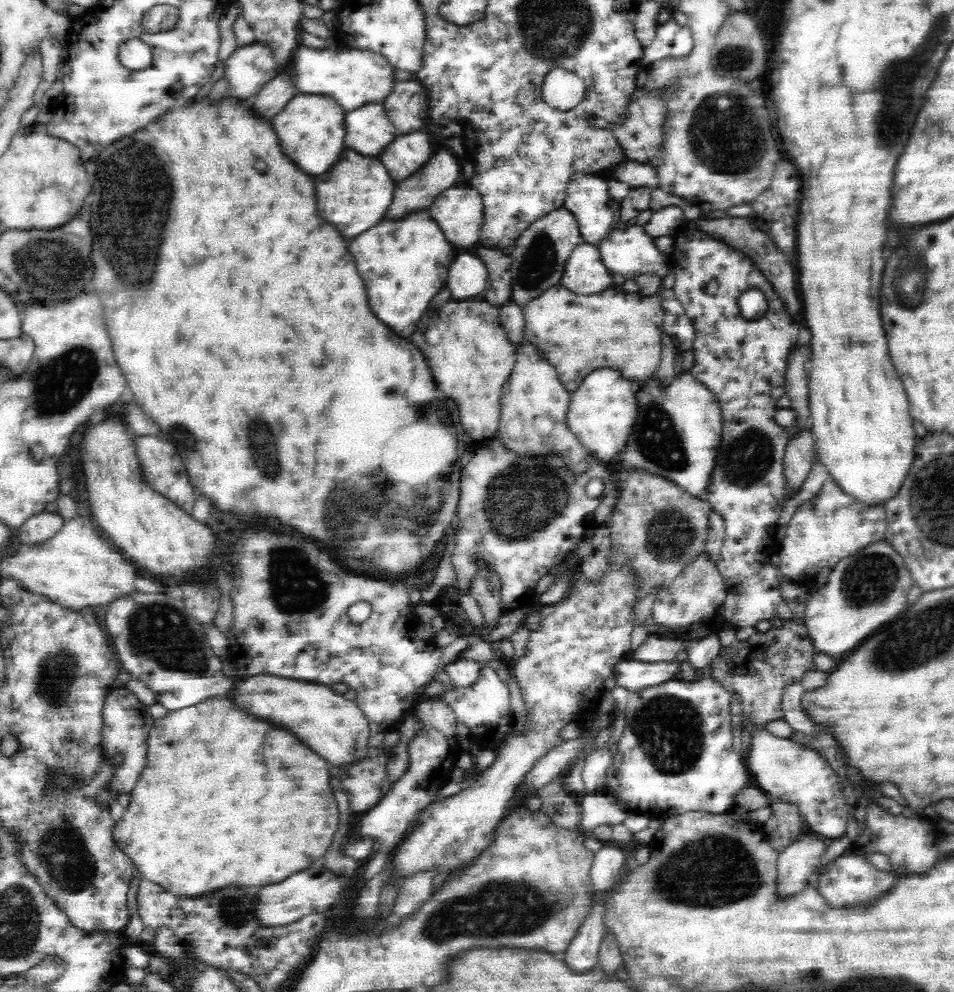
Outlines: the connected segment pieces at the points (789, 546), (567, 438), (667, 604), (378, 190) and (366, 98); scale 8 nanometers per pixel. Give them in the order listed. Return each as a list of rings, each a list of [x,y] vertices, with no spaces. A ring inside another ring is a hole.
[[[829,475],[819,491],[797,508],[779,538],[779,545],[775,546],[781,560],[781,573],[790,581],[811,582],[824,568],[832,570],[845,557],[882,541],[886,529],[886,513],[882,505],[865,506],[857,502]]]
[[[524,340],[516,347],[516,364],[501,392],[501,413],[495,436],[500,437],[512,452],[535,455],[555,453],[560,463],[570,466],[572,473],[585,473],[589,467],[590,453],[570,431],[567,423],[571,394],[564,390],[555,368],[544,359],[535,345]]]
[[[704,552],[703,555],[697,556],[688,566],[688,570],[680,573],[669,587],[656,593],[652,614],[656,624],[664,626],[666,630],[680,630],[682,626],[690,626],[700,618],[710,619],[715,615],[716,609],[721,607],[726,596],[724,579],[717,566],[710,563],[708,555]]]
[[[348,148],[342,152],[334,168],[322,176],[314,176],[314,182],[318,190],[318,212],[346,238],[354,238],[384,218],[395,184],[378,158],[360,156]]]
[[[299,45],[288,63],[297,90],[304,94],[332,96],[346,112],[362,108],[368,104],[383,105],[385,97],[392,92],[396,68],[385,56],[372,50],[346,48],[337,50],[313,49]]]

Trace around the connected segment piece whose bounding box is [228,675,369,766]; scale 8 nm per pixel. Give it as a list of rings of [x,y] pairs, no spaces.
[[[272,675],[248,676],[248,678],[236,678],[234,694],[228,695],[228,699],[234,701],[239,708],[248,708],[252,716],[264,716],[264,720],[280,724],[280,728],[292,732],[308,748],[318,752],[334,766],[350,766],[367,755],[369,736],[367,717],[360,711],[355,701],[343,698],[341,694],[332,691],[329,685],[284,680],[282,677]]]

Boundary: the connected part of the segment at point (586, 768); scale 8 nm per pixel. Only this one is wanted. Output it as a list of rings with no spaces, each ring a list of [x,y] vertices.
[[[608,747],[596,749],[586,757],[581,771],[585,794],[601,794],[606,790],[607,770],[612,763],[613,759]]]

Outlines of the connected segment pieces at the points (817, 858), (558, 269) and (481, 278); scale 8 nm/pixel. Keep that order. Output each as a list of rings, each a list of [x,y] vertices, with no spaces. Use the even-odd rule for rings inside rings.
[[[820,836],[798,837],[777,856],[776,888],[778,896],[791,897],[808,886],[808,878],[816,872],[828,846]]]
[[[563,206],[549,212],[524,230],[512,251],[511,302],[524,309],[530,301],[561,282],[565,264],[577,244],[582,243],[576,217]]]
[[[458,252],[448,274],[448,290],[452,292],[452,298],[456,301],[481,297],[487,276],[487,268],[480,257],[473,252]]]

